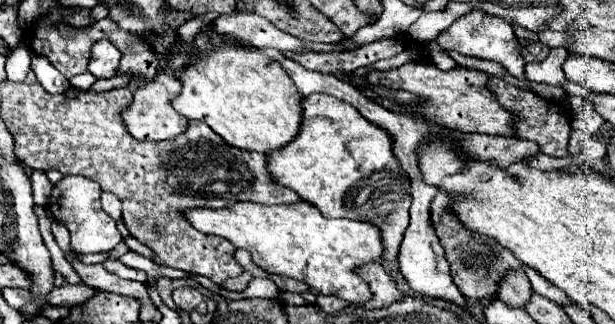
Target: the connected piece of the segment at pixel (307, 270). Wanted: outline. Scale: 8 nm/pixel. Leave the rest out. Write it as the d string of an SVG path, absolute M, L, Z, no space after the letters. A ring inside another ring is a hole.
M238 202L224 210L188 210L186 216L196 230L222 236L236 248L248 250L254 264L268 274L292 276L320 294L336 294L352 304L366 304L372 300L372 292L366 280L358 274L358 268L368 262L384 262L380 230L374 224L356 220L328 220L306 202L280 206Z

